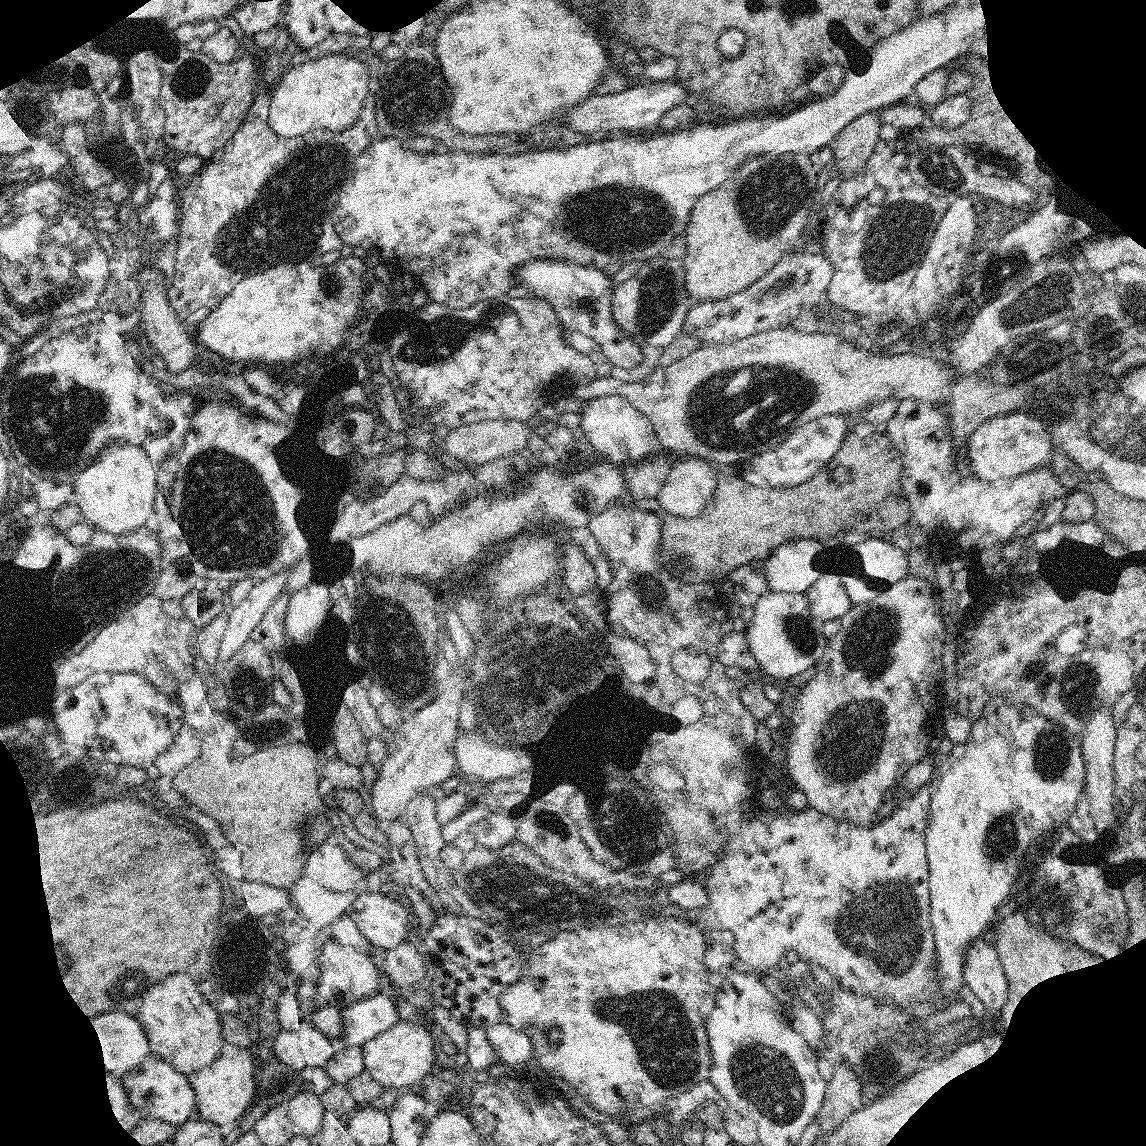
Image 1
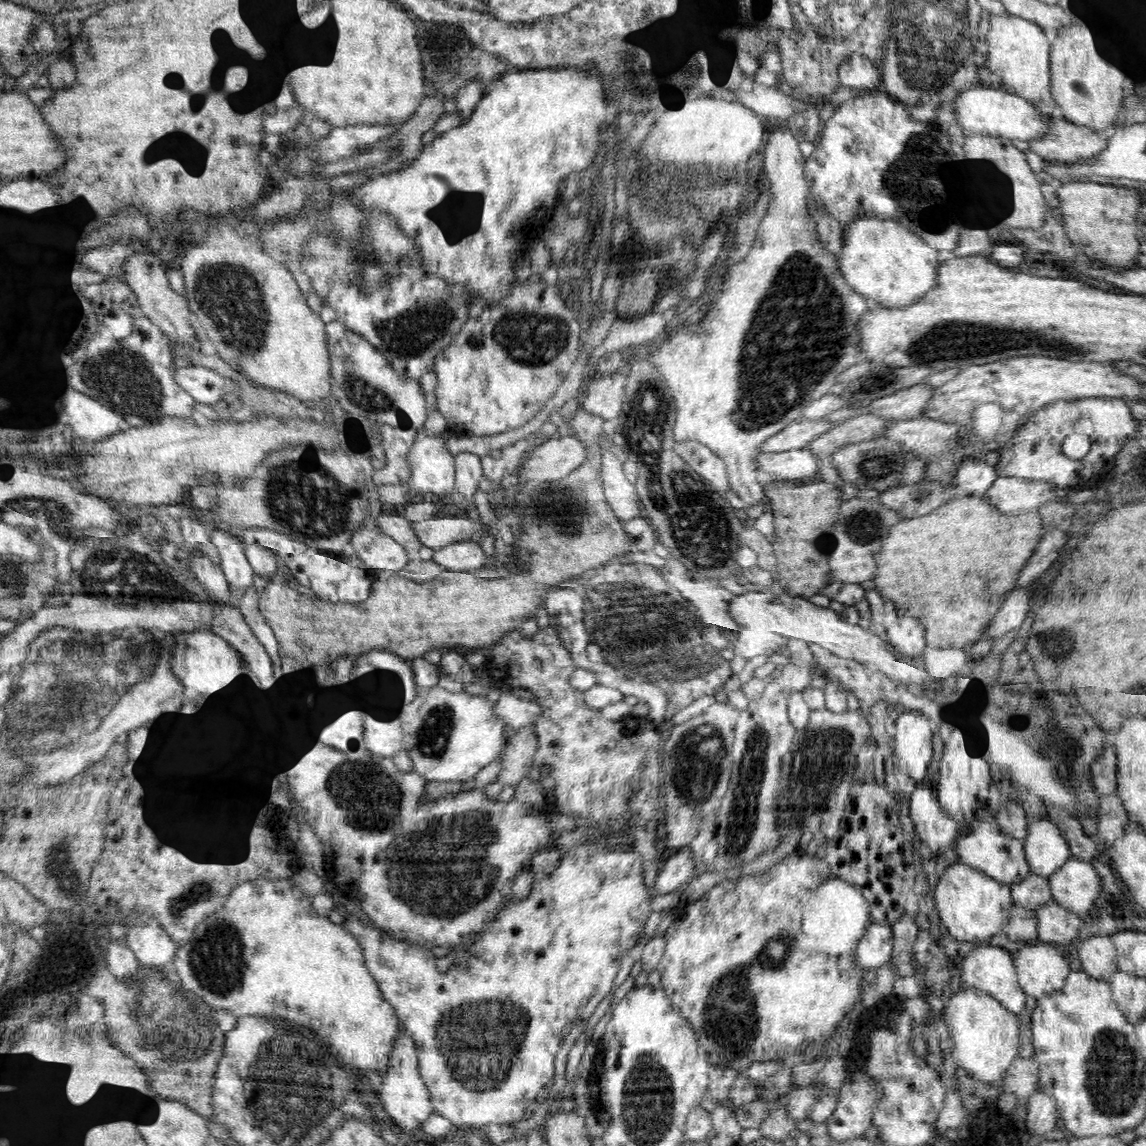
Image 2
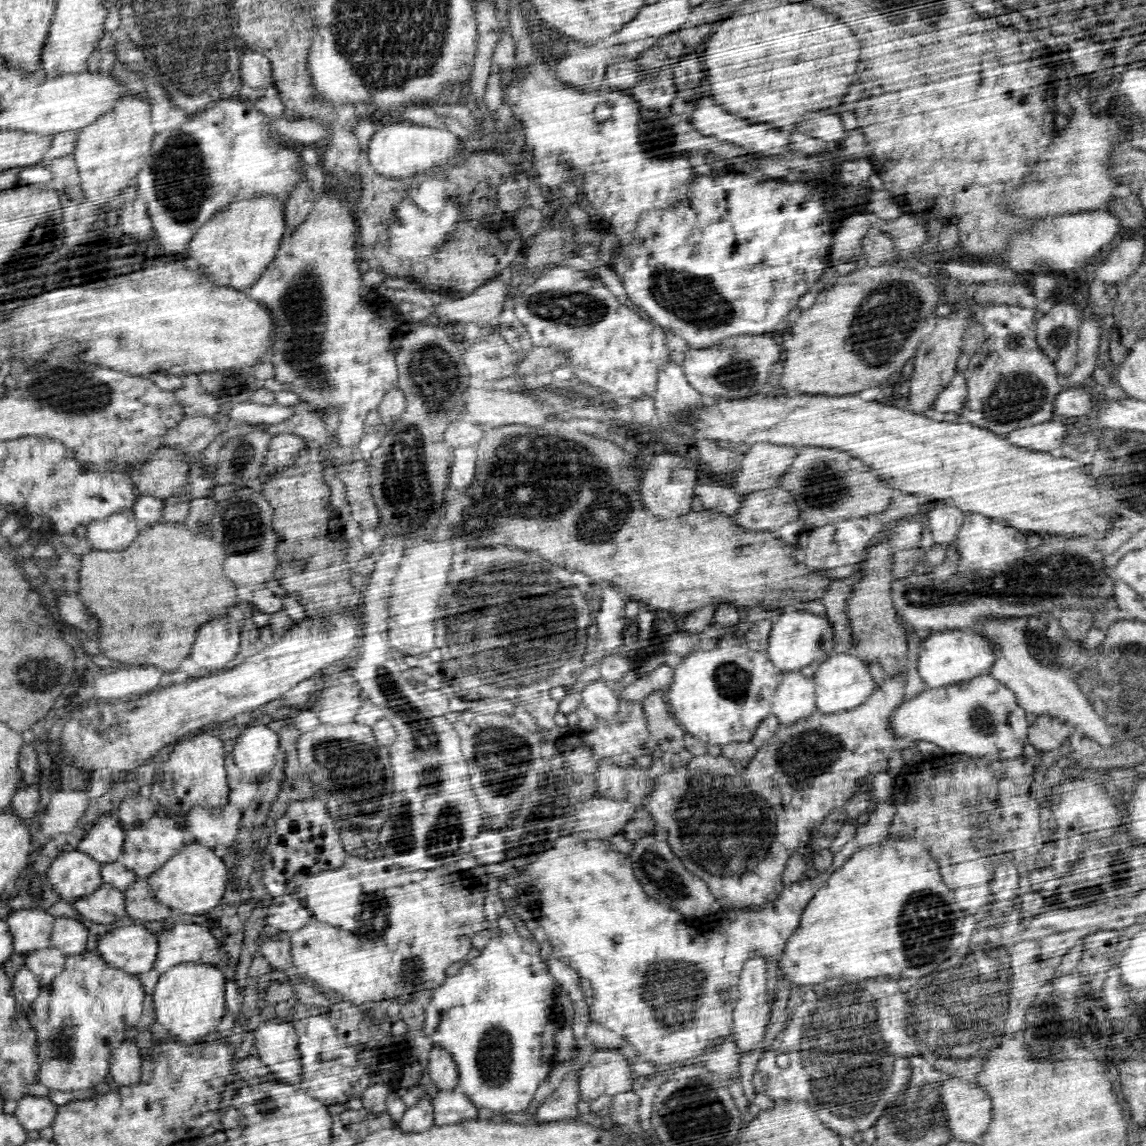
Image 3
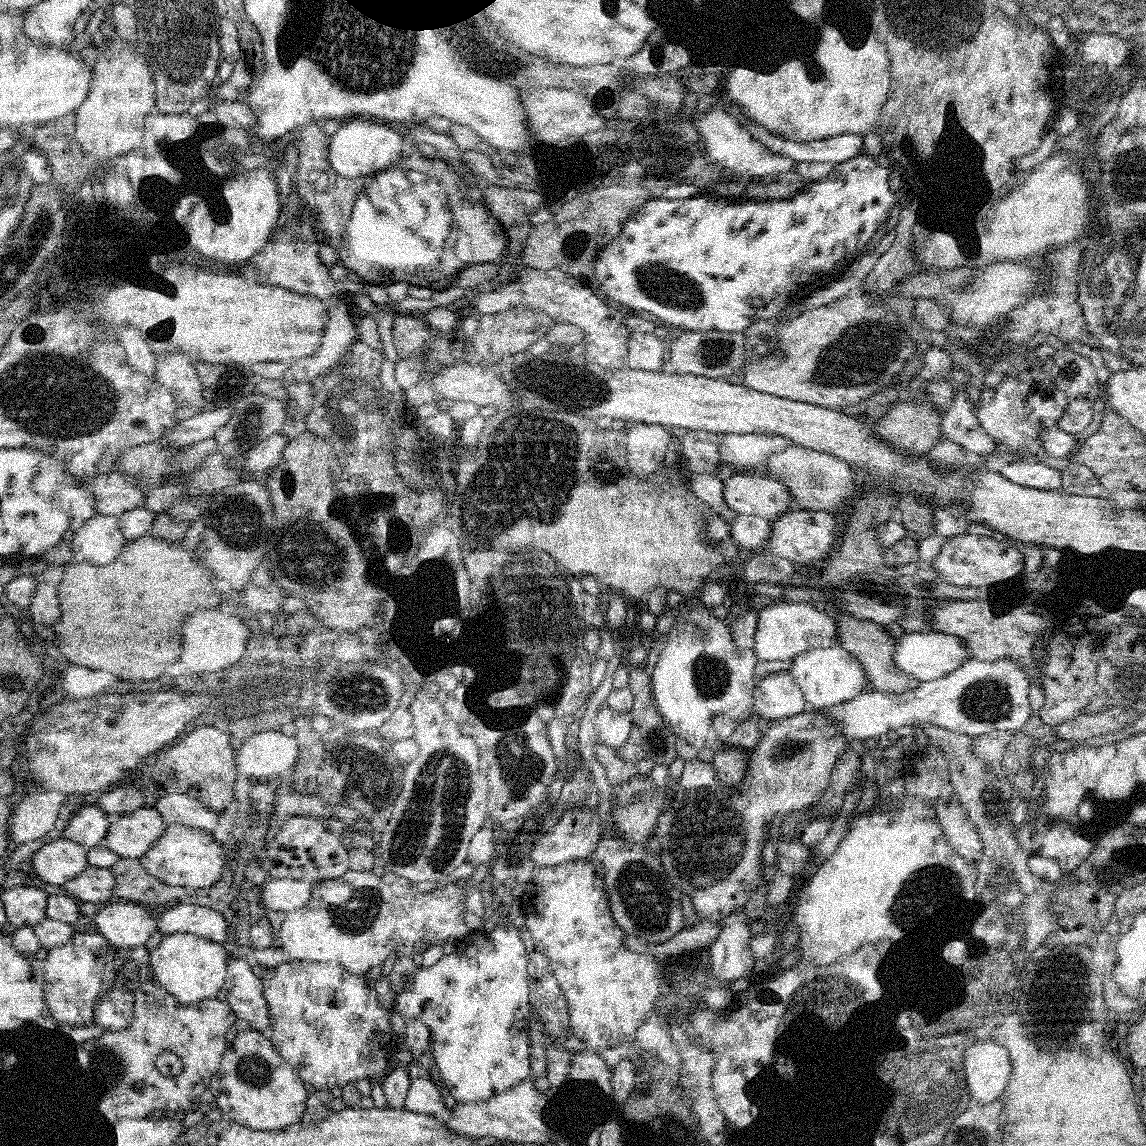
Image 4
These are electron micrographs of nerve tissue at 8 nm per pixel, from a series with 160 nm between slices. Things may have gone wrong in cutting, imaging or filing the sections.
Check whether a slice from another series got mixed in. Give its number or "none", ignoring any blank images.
none

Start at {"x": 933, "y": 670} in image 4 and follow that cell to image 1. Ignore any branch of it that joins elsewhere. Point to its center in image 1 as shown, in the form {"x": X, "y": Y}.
{"x": 1010, "y": 445}

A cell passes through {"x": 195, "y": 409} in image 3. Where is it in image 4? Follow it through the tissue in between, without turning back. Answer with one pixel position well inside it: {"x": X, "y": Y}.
{"x": 174, "y": 369}

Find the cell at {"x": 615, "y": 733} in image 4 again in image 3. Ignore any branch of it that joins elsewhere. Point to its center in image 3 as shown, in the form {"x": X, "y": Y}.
{"x": 603, "y": 703}

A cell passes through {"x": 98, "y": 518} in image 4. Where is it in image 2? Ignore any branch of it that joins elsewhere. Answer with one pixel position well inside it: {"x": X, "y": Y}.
{"x": 1014, "y": 496}

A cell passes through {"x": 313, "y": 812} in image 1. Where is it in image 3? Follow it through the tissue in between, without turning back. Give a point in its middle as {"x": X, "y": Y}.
{"x": 150, "y": 600}

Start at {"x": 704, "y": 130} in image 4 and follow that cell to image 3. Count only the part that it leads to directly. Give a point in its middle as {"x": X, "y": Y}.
{"x": 712, "y": 122}

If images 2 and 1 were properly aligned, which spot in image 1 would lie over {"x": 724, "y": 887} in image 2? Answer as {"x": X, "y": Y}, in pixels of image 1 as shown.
{"x": 630, "y": 927}

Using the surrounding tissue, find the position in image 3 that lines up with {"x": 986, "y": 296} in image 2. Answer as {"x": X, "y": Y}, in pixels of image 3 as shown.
{"x": 140, "y": 310}

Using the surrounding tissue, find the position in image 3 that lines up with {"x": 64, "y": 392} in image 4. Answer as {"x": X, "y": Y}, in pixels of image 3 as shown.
{"x": 69, "y": 380}

